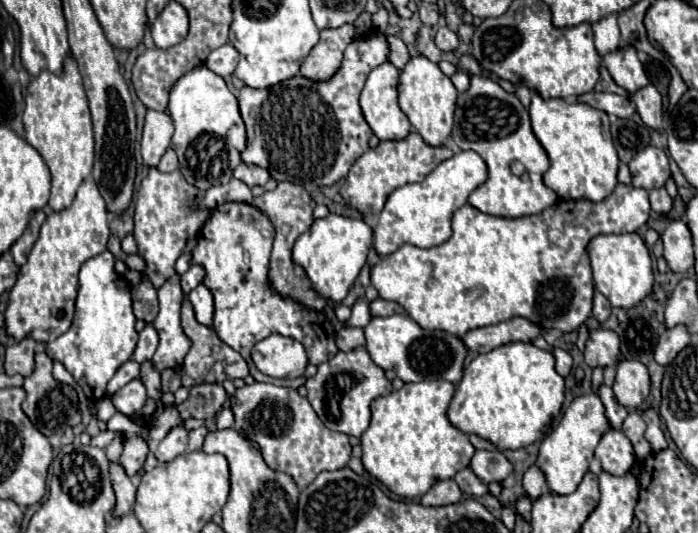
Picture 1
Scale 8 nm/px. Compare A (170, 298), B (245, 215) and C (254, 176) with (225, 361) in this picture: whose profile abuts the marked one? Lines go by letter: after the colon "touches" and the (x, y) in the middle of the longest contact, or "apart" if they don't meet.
A: touches (183, 332)
B: touches (232, 348)
C: apart

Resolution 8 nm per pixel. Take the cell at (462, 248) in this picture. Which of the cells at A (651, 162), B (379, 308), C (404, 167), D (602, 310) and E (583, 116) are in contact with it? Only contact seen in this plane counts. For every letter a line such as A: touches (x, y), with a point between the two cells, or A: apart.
A: touches (639, 187)
B: touches (394, 302)
C: apart
D: touches (592, 304)
E: touches (589, 200)

